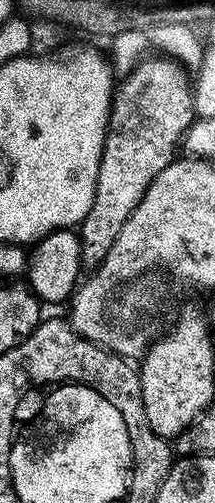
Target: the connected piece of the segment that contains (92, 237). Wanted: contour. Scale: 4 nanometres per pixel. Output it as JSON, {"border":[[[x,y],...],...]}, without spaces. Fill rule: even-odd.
{"border":[[[147,56],[139,62],[134,71],[121,79],[117,83],[114,97],[110,103],[110,126],[112,129],[106,135],[106,143],[102,149],[102,159],[100,160],[100,172],[96,176],[96,196],[92,196],[92,208],[88,208],[88,216],[84,216],[84,220],[80,224],[80,237],[82,239],[82,265],[86,268],[96,268],[104,260],[104,256],[108,256],[108,252],[112,252],[112,244],[116,244],[116,236],[120,236],[120,228],[124,228],[124,224],[128,220],[128,216],[132,216],[132,212],[136,208],[136,204],[140,204],[140,200],[144,196],[144,192],[148,192],[148,188],[152,184],[152,180],[156,180],[156,176],[160,176],[160,172],[164,172],[164,168],[168,168],[168,164],[174,161],[176,151],[186,131],[195,122],[196,115],[194,112],[194,91],[192,89],[192,78],[188,70],[178,61],[165,56]]]}

